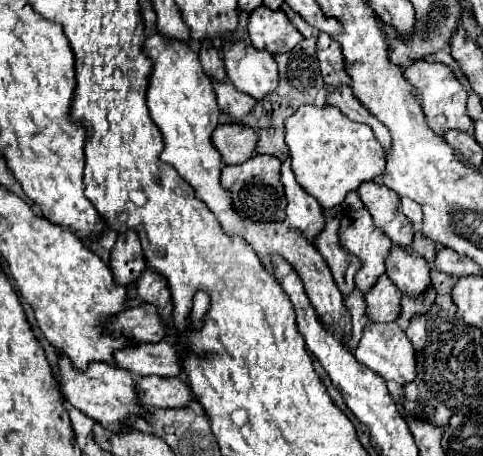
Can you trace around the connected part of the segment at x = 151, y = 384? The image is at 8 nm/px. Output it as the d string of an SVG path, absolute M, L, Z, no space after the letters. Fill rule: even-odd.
M143 377L137 393L145 407L187 407L195 401L191 387L181 377Z

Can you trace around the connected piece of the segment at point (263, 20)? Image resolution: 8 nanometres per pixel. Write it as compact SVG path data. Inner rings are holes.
M261 5L249 15L249 39L257 49L277 55L291 51L303 39L303 35L291 25L281 9L271 11Z

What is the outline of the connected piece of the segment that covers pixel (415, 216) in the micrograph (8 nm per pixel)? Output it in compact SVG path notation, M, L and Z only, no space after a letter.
M403 197L403 199L401 199L401 209L403 209L403 213L409 217L409 221L413 223L413 227L415 227L415 229L421 229L421 207L419 207L415 201Z

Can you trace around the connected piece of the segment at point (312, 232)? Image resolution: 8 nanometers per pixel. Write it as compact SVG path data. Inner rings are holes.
M291 157L283 161L281 181L285 185L287 197L287 223L295 229L301 229L303 235L313 243L325 225L323 209L315 201L315 197L311 197L301 185L297 185L291 169Z

